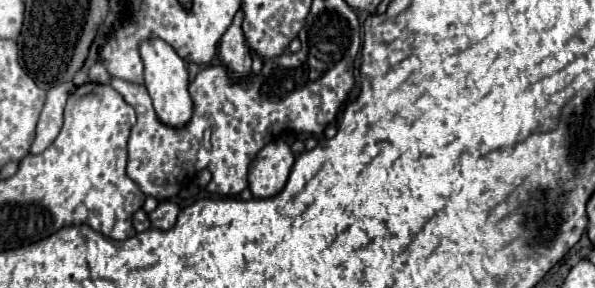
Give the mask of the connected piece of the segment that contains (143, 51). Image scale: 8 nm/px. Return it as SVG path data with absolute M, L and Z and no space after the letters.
M147 39L139 45L139 55L143 59L145 67L145 87L153 99L153 107L157 117L171 127L183 127L193 115L193 101L189 97L189 77L185 61L175 53L171 45L167 45L161 39Z

